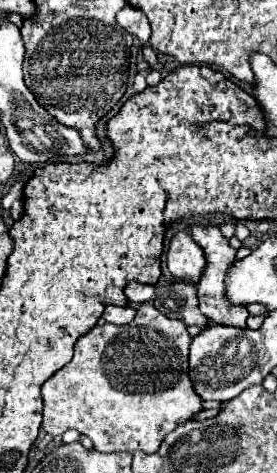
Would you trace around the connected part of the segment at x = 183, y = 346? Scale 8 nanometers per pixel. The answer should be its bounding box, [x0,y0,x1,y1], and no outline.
[43,303,201,453]

